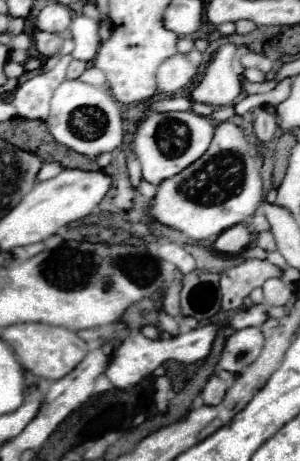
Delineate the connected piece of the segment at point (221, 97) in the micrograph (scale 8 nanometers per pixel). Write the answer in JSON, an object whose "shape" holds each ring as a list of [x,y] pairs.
{"shape":[[[224,45],[218,49],[204,79],[192,91],[192,99],[208,103],[214,107],[232,105],[242,93],[242,79],[232,71],[232,57],[236,53],[234,45]]]}

